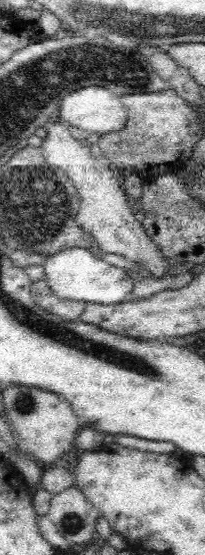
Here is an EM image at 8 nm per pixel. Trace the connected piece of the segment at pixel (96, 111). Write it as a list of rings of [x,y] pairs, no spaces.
[[[99,86],[69,93],[61,99],[59,110],[59,120],[87,133],[121,131],[128,117],[119,95]]]

